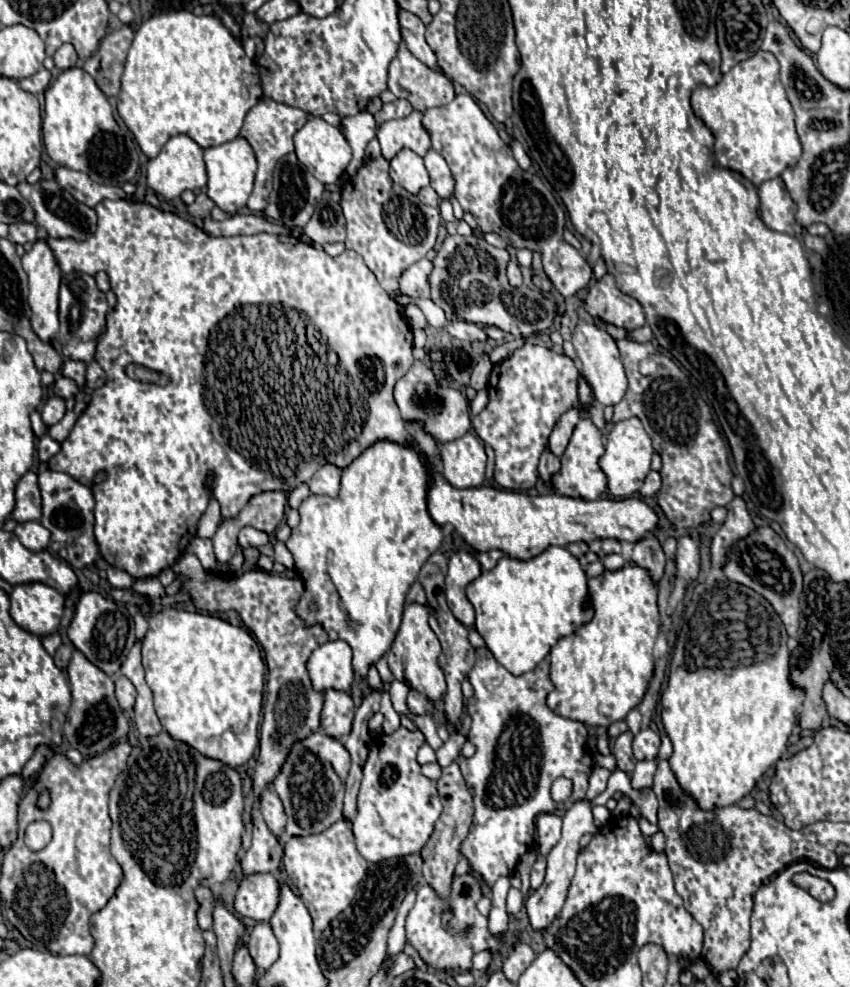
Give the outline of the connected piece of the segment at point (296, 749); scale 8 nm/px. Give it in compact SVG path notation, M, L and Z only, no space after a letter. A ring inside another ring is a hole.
M322 731L310 735L308 739L296 743L280 771L274 779L272 789L280 795L288 825L286 835L312 835L328 829L332 823L342 819L344 801L344 773L350 769L350 753L340 739L332 739Z

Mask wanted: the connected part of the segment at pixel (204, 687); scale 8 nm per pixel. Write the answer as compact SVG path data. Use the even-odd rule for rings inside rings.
M166 607L148 619L148 631L142 641L142 665L146 671L146 683L154 693L158 719L174 739L180 739L202 755L218 759L230 767L248 763L258 747L266 665L256 639L246 629L230 625L220 617Z

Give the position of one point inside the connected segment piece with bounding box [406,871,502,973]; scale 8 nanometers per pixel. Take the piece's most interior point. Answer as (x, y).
(451, 948)

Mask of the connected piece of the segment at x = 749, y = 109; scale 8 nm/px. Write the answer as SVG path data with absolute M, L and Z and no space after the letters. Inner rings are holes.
M760 49L752 59L736 63L714 87L698 85L692 93L692 107L716 137L718 165L742 173L756 187L778 177L802 155L794 129L794 111L778 77L778 61L768 51Z

